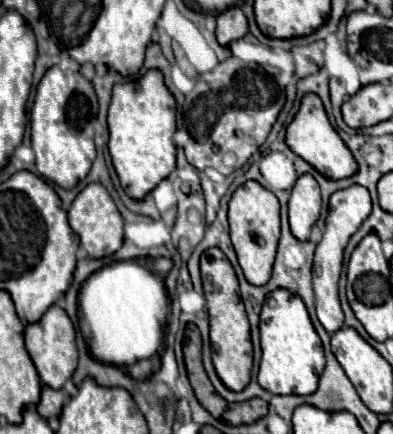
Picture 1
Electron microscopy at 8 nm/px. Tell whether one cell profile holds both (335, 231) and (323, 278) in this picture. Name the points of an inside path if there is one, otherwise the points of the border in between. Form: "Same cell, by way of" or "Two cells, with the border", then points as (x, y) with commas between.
Same cell, by way of (329, 255)

